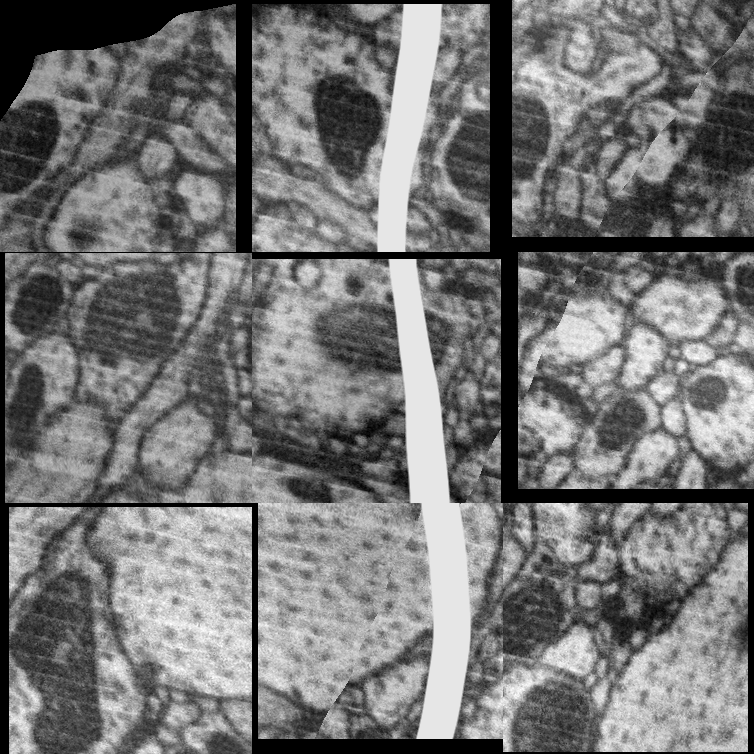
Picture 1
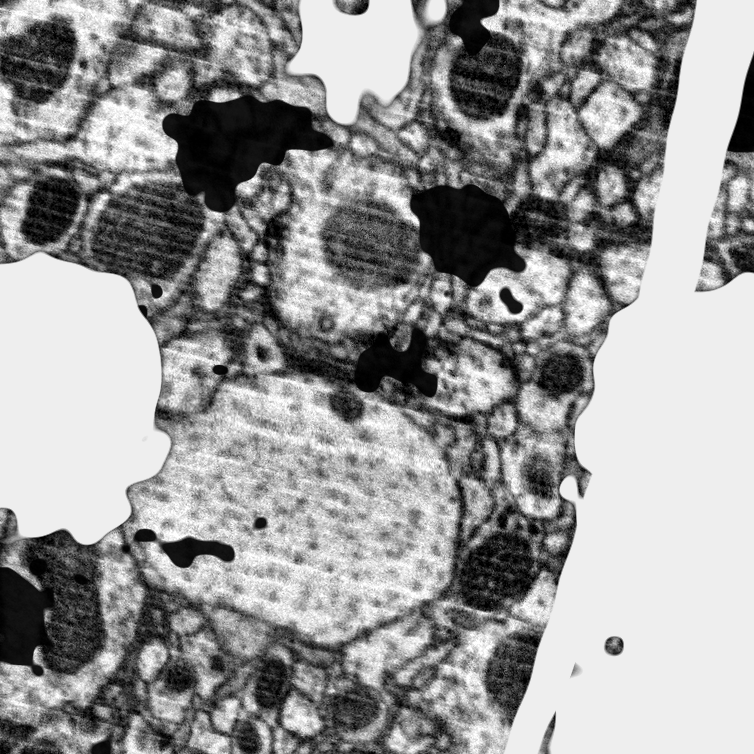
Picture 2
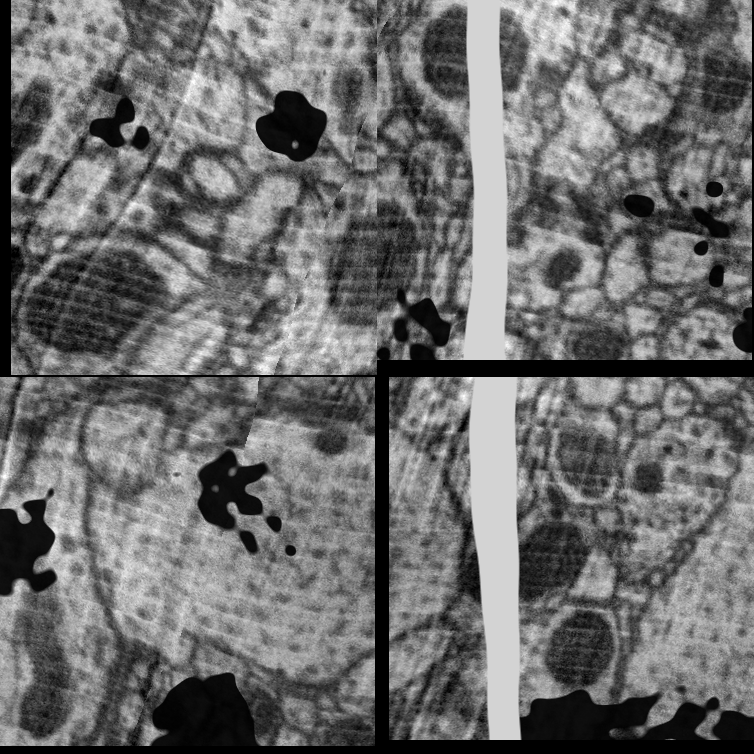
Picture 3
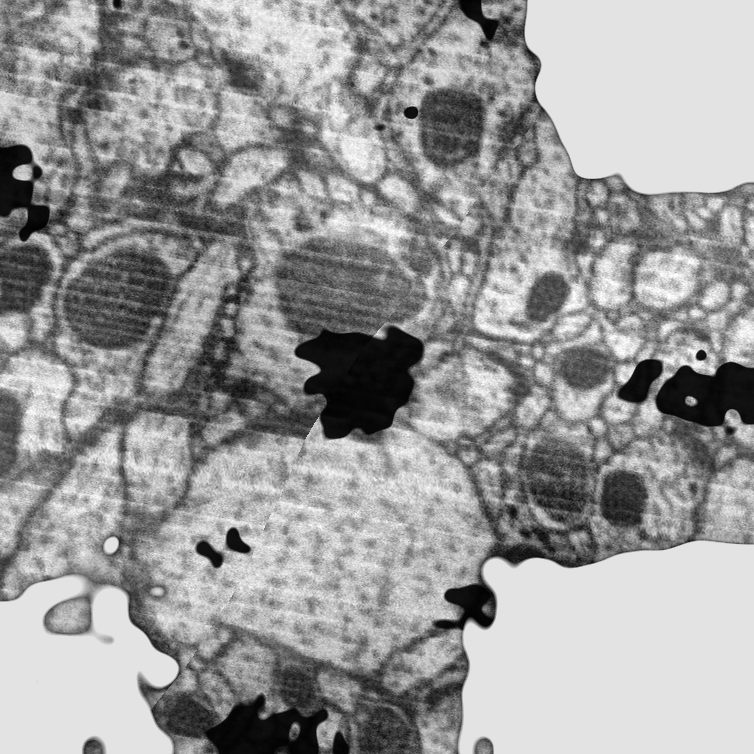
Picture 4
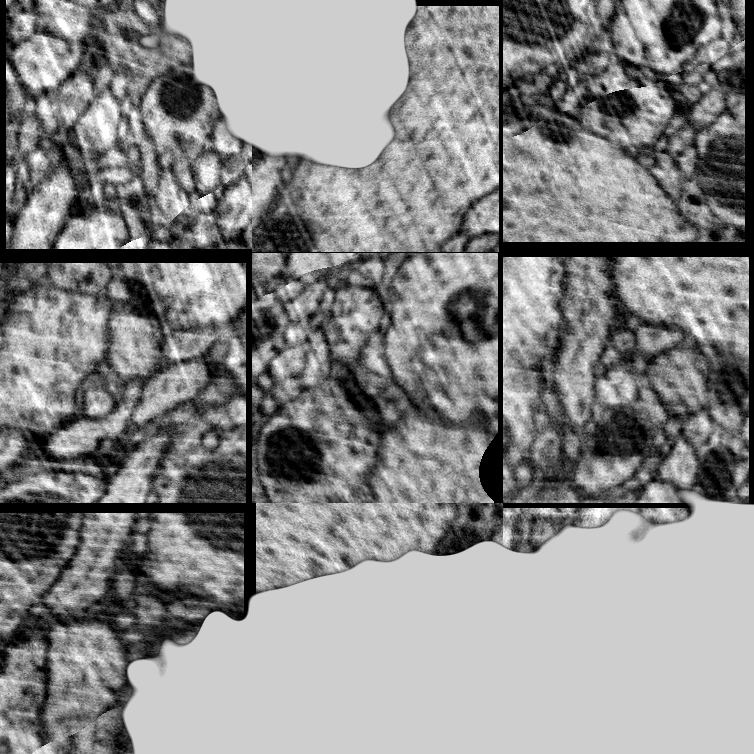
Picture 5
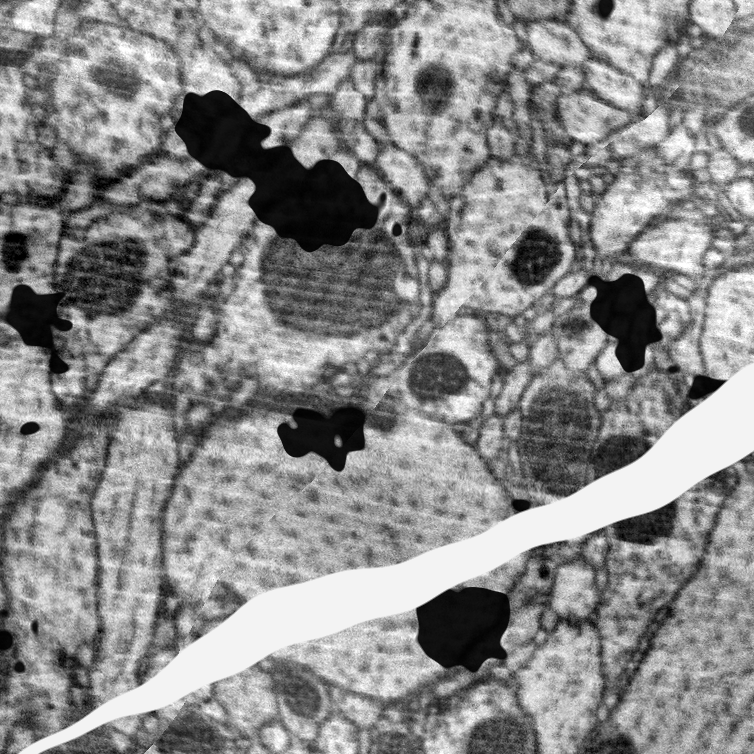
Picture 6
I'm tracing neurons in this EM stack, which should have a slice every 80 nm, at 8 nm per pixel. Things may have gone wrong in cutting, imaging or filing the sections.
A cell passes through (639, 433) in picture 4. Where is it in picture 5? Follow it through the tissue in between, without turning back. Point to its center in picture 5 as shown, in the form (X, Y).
(316, 372)

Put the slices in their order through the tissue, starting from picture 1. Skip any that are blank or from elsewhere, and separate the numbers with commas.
1, 2, 3, 4, 5, 6

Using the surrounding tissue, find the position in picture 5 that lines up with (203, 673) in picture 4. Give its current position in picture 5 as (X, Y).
(640, 384)

